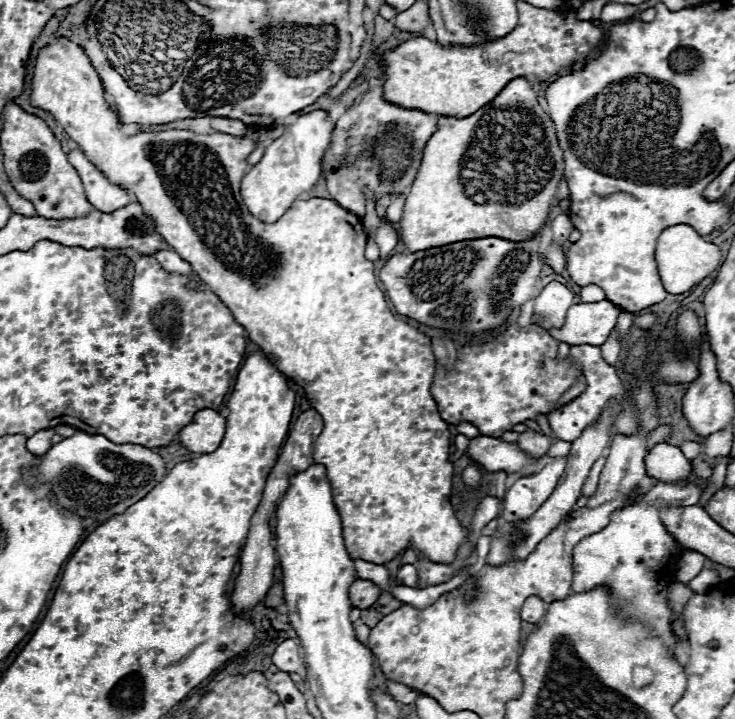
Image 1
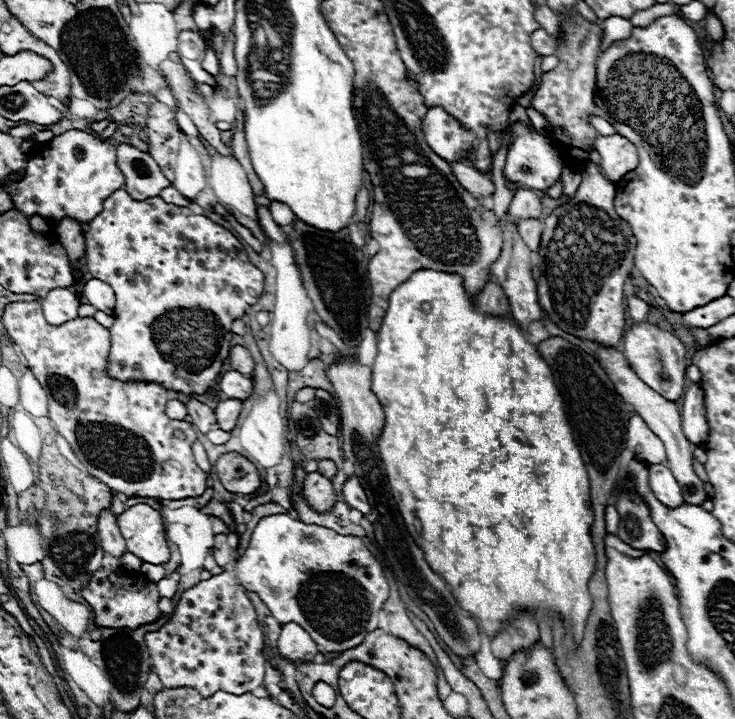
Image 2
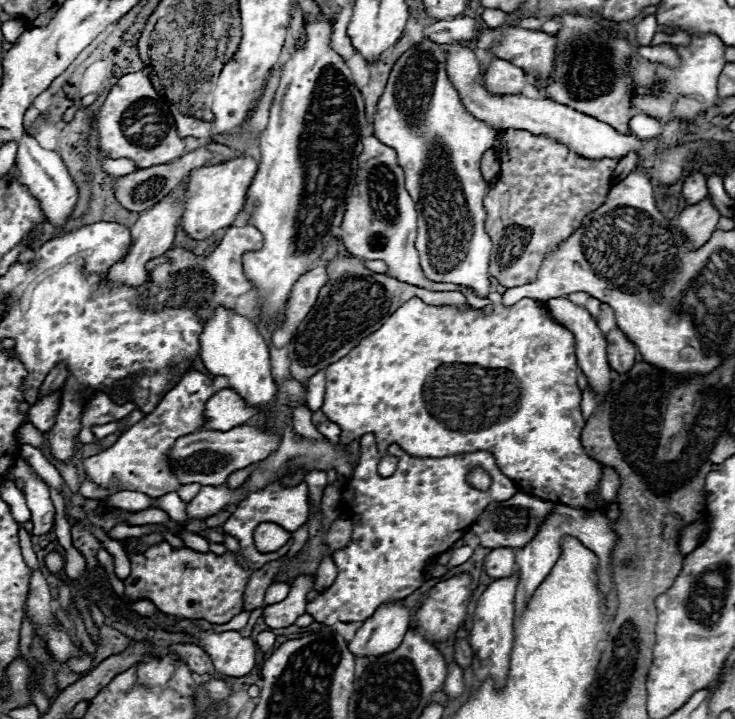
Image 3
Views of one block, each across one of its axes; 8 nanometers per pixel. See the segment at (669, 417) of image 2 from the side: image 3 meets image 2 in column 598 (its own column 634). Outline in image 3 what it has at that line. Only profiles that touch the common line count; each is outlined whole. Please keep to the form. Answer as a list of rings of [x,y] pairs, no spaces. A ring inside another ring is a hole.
[[[612,330],[608,336],[608,362],[612,366],[612,370],[616,370],[618,374],[626,374],[630,372],[630,368],[636,362],[636,348],[634,344],[622,334],[622,330]]]

